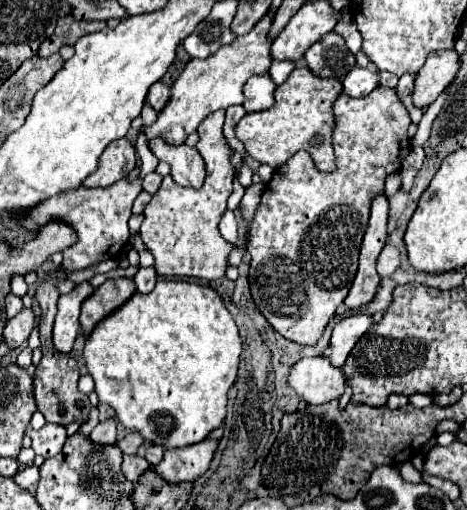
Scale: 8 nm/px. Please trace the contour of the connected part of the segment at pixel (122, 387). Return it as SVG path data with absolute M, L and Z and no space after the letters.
M158 281L154 291L146 295L134 293L122 307L96 323L86 339L84 361L88 375L96 383L100 403L110 405L126 429L138 431L150 443L172 449L198 443L222 425L240 351L238 327L222 299L210 287L188 281Z

